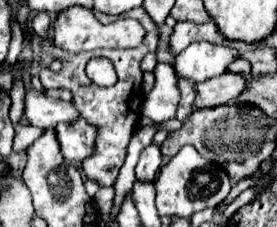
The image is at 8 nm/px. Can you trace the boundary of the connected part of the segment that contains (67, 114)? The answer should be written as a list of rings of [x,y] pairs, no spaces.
[[[41,92],[25,94],[25,116],[33,126],[55,128],[59,122],[73,124],[79,118],[77,108],[71,102],[49,98]]]

